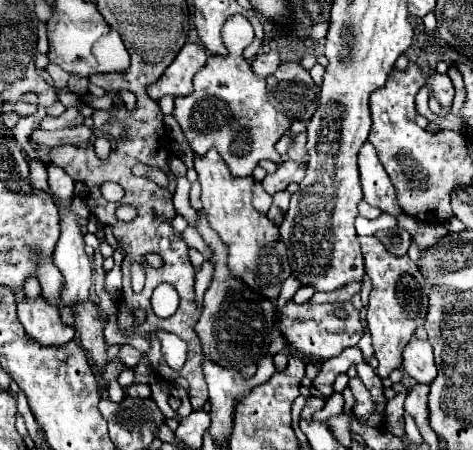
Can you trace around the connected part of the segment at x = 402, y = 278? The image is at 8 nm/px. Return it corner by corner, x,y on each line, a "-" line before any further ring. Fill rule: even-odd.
360,236
362,256
366,264
366,274
372,280
370,304
368,304
368,330
372,336
372,346
380,366
376,374
386,378
394,368
402,364
402,350
410,342
414,330
424,324
428,310
428,290
430,286
424,282
424,276
416,262
408,256
392,256
386,246
376,236

